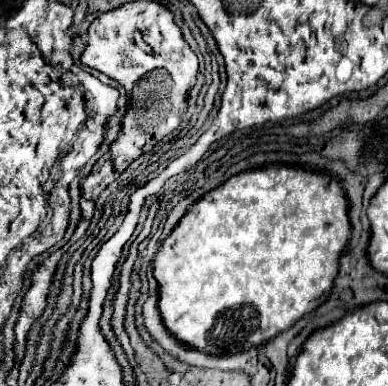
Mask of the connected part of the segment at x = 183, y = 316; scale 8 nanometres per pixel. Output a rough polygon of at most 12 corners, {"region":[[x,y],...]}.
{"region":[[243,171],[153,257],[207,355],[319,307],[351,235],[329,173]]}

